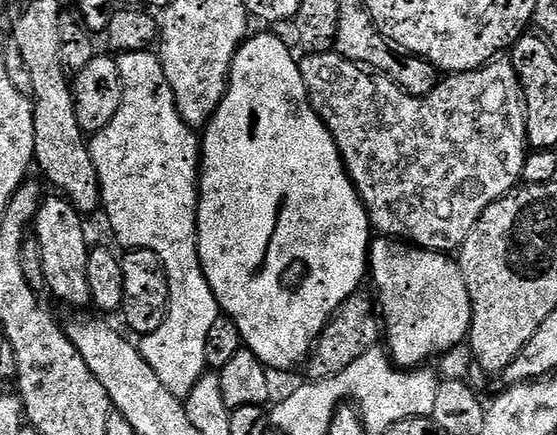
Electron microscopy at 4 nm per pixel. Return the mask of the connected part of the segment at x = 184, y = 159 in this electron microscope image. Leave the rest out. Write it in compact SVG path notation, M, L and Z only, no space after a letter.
M146 51L144 53L123 53L116 58L118 70L121 72L122 83L122 102L119 104L119 109L115 111L114 118L98 133L92 134L89 141L89 150L93 156L93 162L97 168L97 178L101 184L101 205L103 213L109 216L109 225L113 228L113 233L117 236L117 241L121 245L125 245L126 250L130 249L146 249L155 255L159 255L159 259L165 268L165 274L169 280L169 309L165 313L163 323L159 323L159 327L155 327L155 331L144 334L140 338L139 348L143 359L151 365L151 370L159 377L159 380L171 395L186 399L191 395L192 388L199 383L202 376L207 372L205 360L209 357L209 336L213 333L213 328L217 325L217 317L222 316L221 307L215 299L215 291L211 291L211 283L207 283L207 275L201 266L199 259L199 251L197 250L197 194L199 192L199 170L201 168L201 146L199 137L194 130L190 129L185 124L185 120L179 115L177 104L173 98L171 87L167 83L167 75L161 66L161 58L156 52Z

